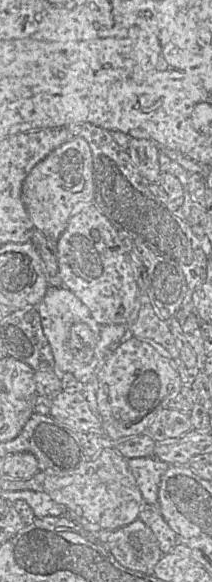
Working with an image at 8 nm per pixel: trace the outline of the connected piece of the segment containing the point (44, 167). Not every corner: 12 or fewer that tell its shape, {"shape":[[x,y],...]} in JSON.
{"shape":[[67,140],[31,170],[22,201],[57,242],[94,206],[92,152]]}

